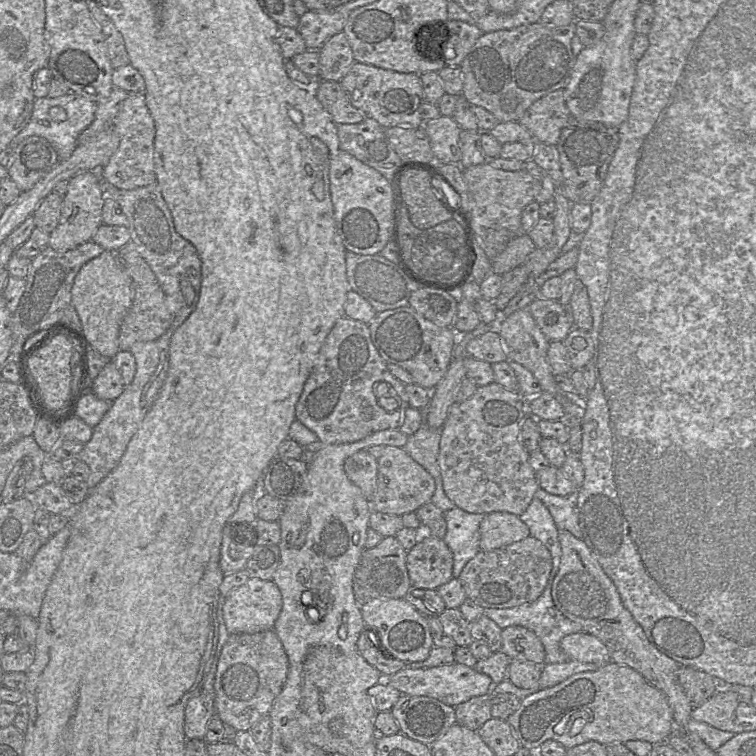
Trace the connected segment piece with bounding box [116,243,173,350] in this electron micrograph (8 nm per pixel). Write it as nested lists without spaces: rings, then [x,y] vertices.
[[[131,244],[116,252],[133,283],[134,298],[132,305],[120,325],[118,343],[120,350],[129,350],[136,342],[154,341],[170,327],[173,315],[166,304],[166,296],[151,267]]]

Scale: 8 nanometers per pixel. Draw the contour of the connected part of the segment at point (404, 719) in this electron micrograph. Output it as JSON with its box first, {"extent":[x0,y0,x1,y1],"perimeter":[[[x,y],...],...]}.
{"extent":[391,694,456,746],"perimeter":[[[402,694],[391,709],[400,733],[429,746],[456,723],[455,708],[426,696]]]}

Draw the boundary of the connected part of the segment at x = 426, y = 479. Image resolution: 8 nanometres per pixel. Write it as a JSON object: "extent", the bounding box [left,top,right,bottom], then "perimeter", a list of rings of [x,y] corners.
{"extent":[371,445,435,516],"perimeter":[[[386,445],[377,459],[377,490],[371,501],[373,511],[402,516],[431,502],[435,491],[433,477],[420,464],[414,461],[403,447]]]}

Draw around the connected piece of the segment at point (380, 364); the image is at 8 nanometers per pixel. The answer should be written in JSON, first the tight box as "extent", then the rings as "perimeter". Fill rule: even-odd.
{"extent":[296,316,409,444],"perimeter":[[[343,316],[332,327],[319,351],[296,404],[296,419],[313,431],[323,444],[353,443],[377,431],[399,428],[409,406],[406,384],[390,371],[389,364],[380,356],[371,338],[369,323]],[[380,381],[390,383],[400,396],[401,404],[396,410],[387,411],[380,405],[376,394],[376,384]]]}

